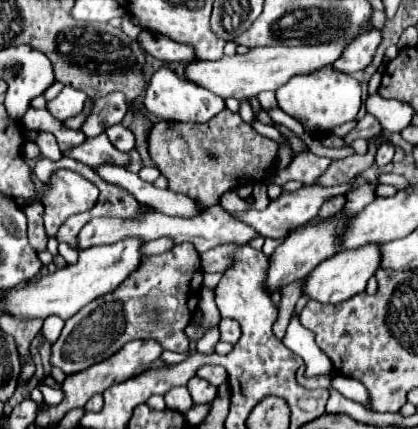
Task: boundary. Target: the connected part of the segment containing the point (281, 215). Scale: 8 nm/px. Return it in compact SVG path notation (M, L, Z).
M354 179L344 183L344 185L334 185L334 187L320 187L320 185L302 185L298 191L282 191L282 195L276 201L270 201L270 205L264 211L244 211L244 213L232 213L236 219L242 223L254 227L262 237L282 237L290 229L304 225L306 221L314 219L318 209L326 199L332 199L336 195L346 195L354 187Z

